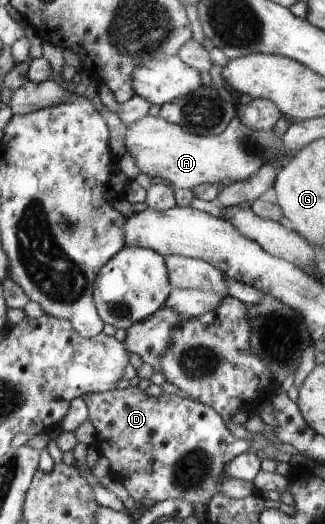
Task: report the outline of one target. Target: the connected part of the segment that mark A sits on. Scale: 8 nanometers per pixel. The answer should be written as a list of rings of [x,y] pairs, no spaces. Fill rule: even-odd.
[[[144,115],[127,127],[125,136],[126,151],[131,153],[140,169],[140,173],[153,178],[154,181],[170,183],[175,188],[193,190],[203,184],[224,185],[244,181],[266,163],[280,163],[284,167],[297,151],[286,151],[282,136],[270,131],[252,131],[240,122],[236,115],[224,133],[220,135],[192,135],[189,131],[172,124],[168,120],[152,115]]]

